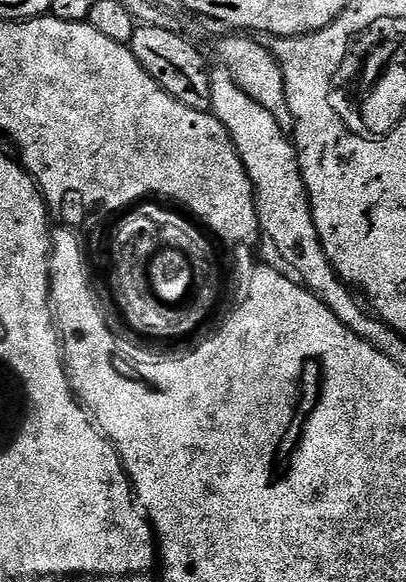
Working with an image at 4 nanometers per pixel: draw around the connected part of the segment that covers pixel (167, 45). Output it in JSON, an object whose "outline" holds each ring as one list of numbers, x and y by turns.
{"outline":[[150,24,138,26,131,45,133,57,151,74,151,78,169,96,187,106,208,112,213,107,213,77,205,65,205,56,189,40,184,40,173,28]]}

